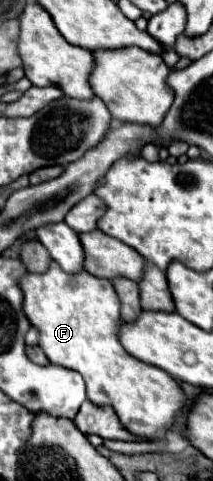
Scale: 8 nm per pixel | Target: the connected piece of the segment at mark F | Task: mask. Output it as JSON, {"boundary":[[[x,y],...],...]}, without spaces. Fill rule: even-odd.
{"boundary":[[[56,262],[50,264],[46,274],[26,274],[20,278],[20,288],[24,292],[24,312],[32,326],[40,330],[40,348],[52,364],[60,364],[64,368],[76,370],[82,374],[86,382],[86,396],[96,406],[112,406],[118,414],[122,426],[134,434],[144,436],[146,440],[162,440],[162,434],[174,426],[178,412],[186,404],[186,394],[170,374],[162,374],[162,370],[154,370],[154,366],[142,366],[142,362],[134,362],[130,354],[126,354],[120,344],[120,298],[110,280],[94,278],[92,274],[66,274]]]}

